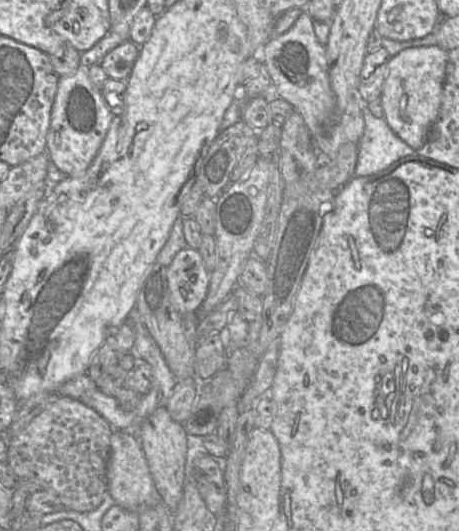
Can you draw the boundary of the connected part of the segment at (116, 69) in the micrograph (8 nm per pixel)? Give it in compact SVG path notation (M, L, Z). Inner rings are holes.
M125 41L109 51L102 58L100 66L109 78L122 80L128 84L128 80L139 55L140 46L132 41Z

